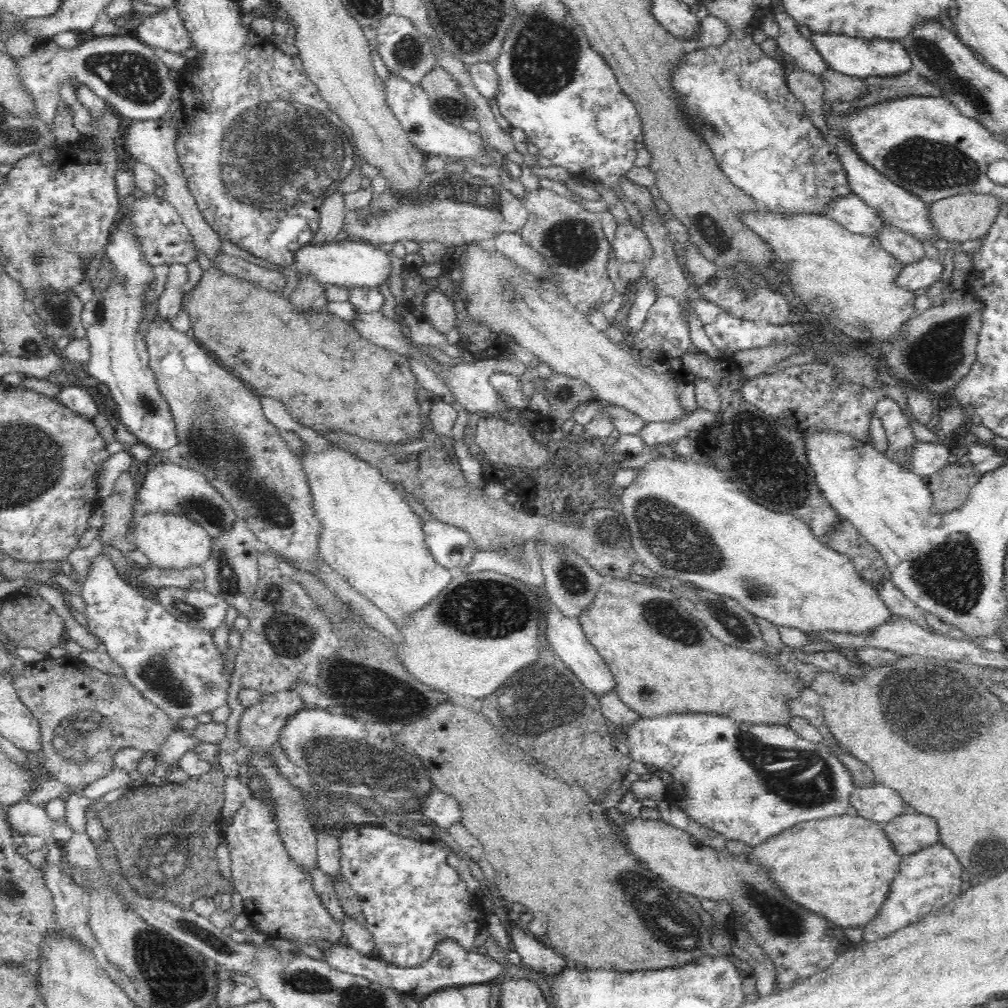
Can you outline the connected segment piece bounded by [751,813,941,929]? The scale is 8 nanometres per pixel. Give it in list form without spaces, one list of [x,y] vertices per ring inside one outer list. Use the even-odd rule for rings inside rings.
[[[906,814],[894,818],[888,824],[876,823],[860,815],[842,815],[802,823],[793,829],[770,838],[764,845],[752,849],[751,859],[766,865],[771,870],[774,882],[778,882],[790,898],[814,910],[816,914],[826,916],[830,922],[836,922],[844,929],[850,926],[866,928],[878,916],[893,888],[893,882],[900,875],[904,856],[917,854],[941,841],[939,827],[934,818],[922,814]]]

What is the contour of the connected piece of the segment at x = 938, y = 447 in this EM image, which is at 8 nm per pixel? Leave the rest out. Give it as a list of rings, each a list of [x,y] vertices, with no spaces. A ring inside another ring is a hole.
[[[919,441],[912,448],[912,471],[922,478],[930,477],[947,468],[954,458],[950,446]]]

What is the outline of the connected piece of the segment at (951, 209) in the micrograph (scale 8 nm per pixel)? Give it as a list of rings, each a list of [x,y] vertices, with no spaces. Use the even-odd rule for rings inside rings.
[[[967,192],[957,194],[932,203],[930,214],[945,246],[946,242],[956,241],[959,244],[984,237],[996,218],[1002,212],[1002,199],[990,193]]]

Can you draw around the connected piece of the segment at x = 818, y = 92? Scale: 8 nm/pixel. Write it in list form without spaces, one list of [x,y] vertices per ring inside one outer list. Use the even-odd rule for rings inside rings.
[[[795,68],[787,76],[786,81],[788,81],[792,93],[803,102],[807,114],[814,121],[814,125],[827,134],[827,140],[834,141],[826,128],[826,118],[824,118],[824,110],[822,109],[822,105],[825,103],[824,90],[826,90],[823,78],[820,75],[814,75],[810,71]]]

